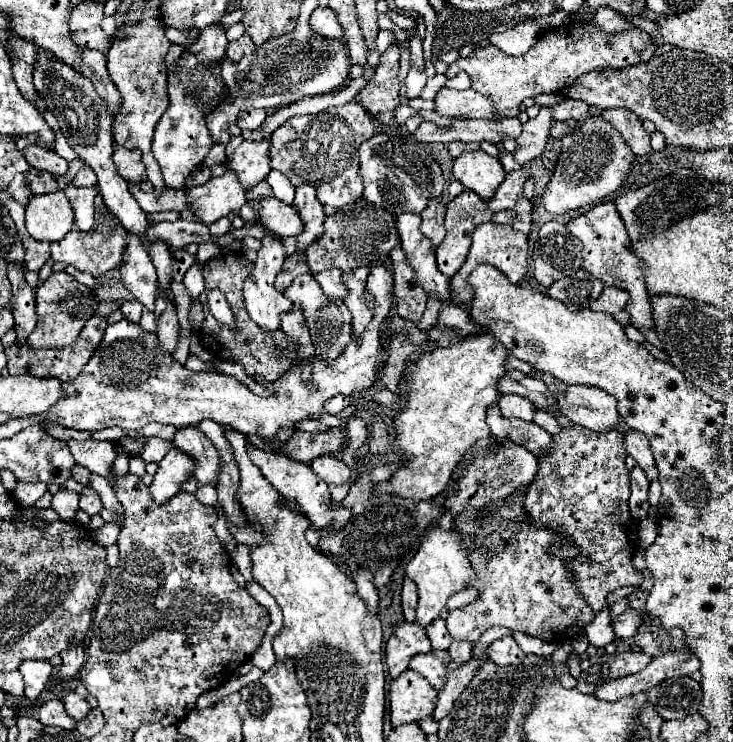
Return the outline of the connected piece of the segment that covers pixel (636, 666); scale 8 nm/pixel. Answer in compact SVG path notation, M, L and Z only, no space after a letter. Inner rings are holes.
M627 651L627 653L617 653L617 655L607 655L607 663L609 663L607 679L639 673L643 667L647 667L651 663L651 659L653 657L649 657L643 651Z

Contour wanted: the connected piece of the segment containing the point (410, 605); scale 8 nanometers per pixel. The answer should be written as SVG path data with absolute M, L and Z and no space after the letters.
M405 577L403 581L403 593L401 593L401 605L403 605L403 615L407 621L417 621L415 609L417 609L417 589L415 583Z

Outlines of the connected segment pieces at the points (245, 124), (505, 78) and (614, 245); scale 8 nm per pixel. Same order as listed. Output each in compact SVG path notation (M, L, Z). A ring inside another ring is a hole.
M245 109L237 117L237 125L239 125L239 129L255 131L257 127L261 127L261 123L265 121L265 117L267 117L265 109Z
M593 23L563 25L559 29L545 31L545 35L541 35L539 41L521 57L511 57L491 45L473 51L465 59L457 59L449 65L445 75L451 79L459 71L465 71L471 79L471 89L493 101L495 121L501 121L503 117L517 117L523 99L539 93L559 93L573 85L573 81L583 73L595 69L623 69L641 63L639 53L649 45L649 39L651 37L637 27L625 33L609 35L601 29L595 29Z
M611 201L599 203L593 209L589 209L585 215L579 215L577 219L573 219L567 225L567 229L583 243L583 269L587 269L603 285L615 285L619 289L625 289L631 295L625 307L625 311L631 315L631 325L637 329L653 329L655 323L651 319L651 305L649 305L647 287L643 281L643 271L641 271L643 265L629 249L629 237L627 237L623 219L617 215L615 205Z

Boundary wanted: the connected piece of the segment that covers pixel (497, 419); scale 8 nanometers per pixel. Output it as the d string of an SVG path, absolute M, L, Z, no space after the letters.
M493 405L487 409L487 425L495 439L509 439L525 449L529 449L535 457L543 457L549 447L553 445L553 439L547 431L537 427L535 423L525 423L519 419L503 419L499 415L499 407Z

